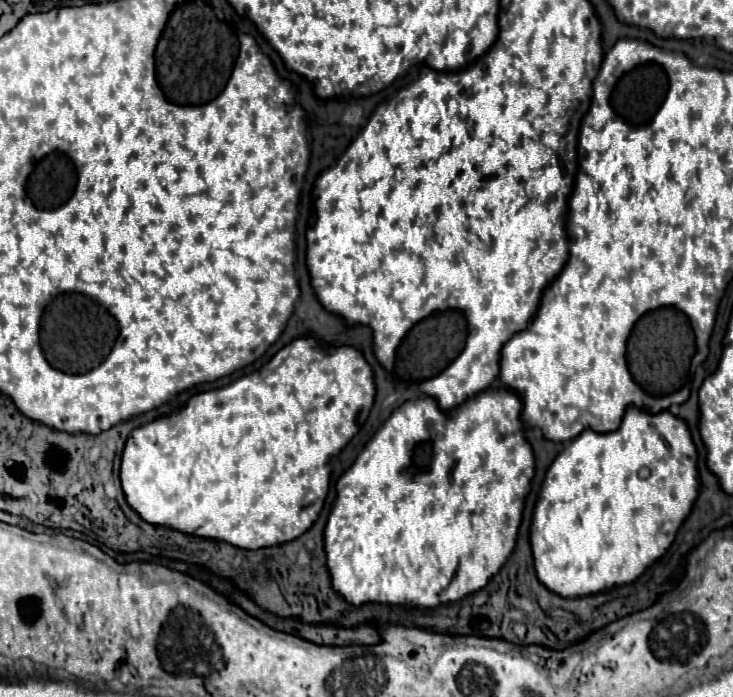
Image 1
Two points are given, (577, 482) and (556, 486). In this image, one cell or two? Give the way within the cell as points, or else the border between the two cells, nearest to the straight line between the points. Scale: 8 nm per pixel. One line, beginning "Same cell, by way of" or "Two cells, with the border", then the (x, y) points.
Same cell, by way of (565, 488)

